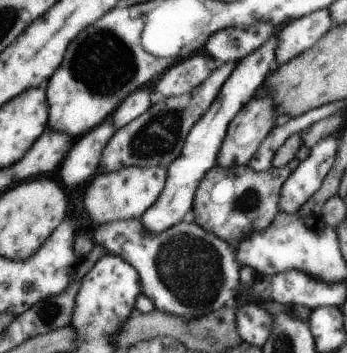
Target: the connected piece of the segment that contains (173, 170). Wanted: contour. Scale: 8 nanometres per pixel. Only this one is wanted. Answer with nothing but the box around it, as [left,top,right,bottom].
[139,34,277,234]

